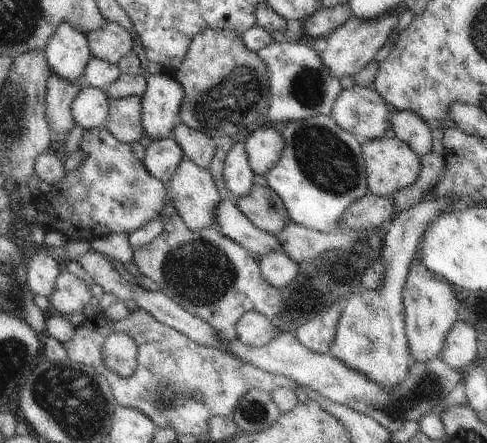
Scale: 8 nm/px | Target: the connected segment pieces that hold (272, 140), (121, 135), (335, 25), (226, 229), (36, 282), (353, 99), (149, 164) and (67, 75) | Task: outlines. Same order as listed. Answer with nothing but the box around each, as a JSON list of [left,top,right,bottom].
[[243,124,284,175],[104,96,145,142],[304,4,352,38],[215,199,282,256],[26,251,61,298],[331,85,393,139],[144,137,184,184],[44,22,91,84]]

